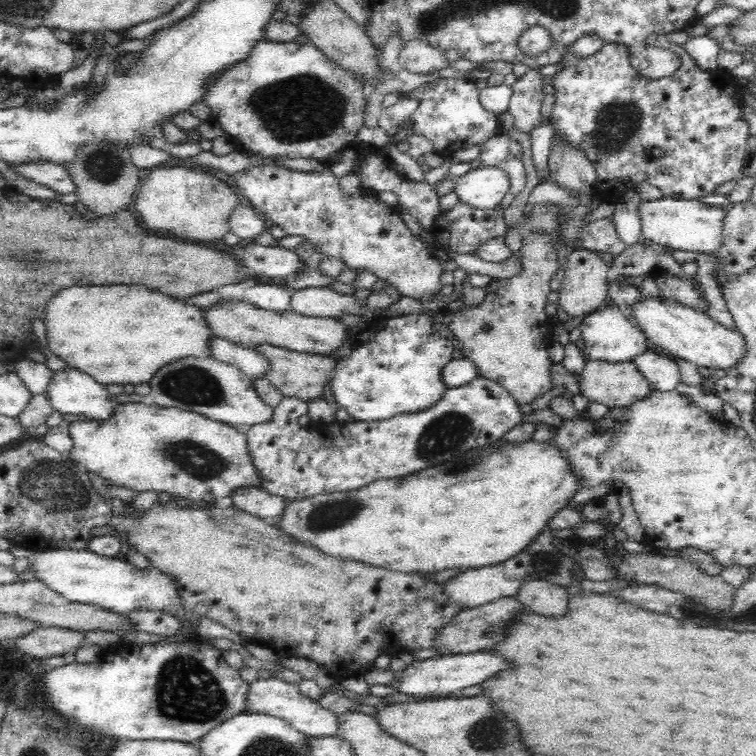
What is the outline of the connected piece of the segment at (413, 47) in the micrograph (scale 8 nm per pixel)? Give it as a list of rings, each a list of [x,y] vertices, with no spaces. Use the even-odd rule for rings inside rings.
[[[410,40],[404,44],[397,56],[397,65],[401,70],[424,75],[449,66],[444,54],[421,40]]]

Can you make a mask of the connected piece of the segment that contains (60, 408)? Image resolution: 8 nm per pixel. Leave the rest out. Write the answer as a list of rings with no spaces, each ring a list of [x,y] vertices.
[[[64,367],[62,370],[54,371],[45,384],[44,395],[47,398],[50,408],[54,412],[60,413],[61,416],[72,415],[74,417],[89,416],[93,417],[95,421],[108,420],[110,416],[114,416],[113,406],[118,403],[110,401],[109,393],[106,396],[104,392],[104,385],[96,382],[90,375],[84,374],[79,370]]]

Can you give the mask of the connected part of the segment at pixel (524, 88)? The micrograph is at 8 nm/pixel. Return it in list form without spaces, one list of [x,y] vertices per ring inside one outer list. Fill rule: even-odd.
[[[529,69],[520,80],[510,86],[512,93],[507,110],[514,116],[515,126],[524,132],[529,133],[538,124],[538,118],[541,116],[542,100],[548,97],[543,94],[543,86],[542,76],[538,73],[538,69]]]

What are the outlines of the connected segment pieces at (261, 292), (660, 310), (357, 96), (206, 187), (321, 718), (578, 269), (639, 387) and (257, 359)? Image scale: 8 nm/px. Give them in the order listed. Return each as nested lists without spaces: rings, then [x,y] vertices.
[[[278,281],[256,284],[244,292],[244,301],[254,307],[274,312],[284,312],[290,308],[290,290],[285,289]]]
[[[640,296],[636,300],[636,304],[632,304],[628,309],[628,316],[630,315],[630,322],[640,329],[640,332],[645,336],[648,344],[650,343],[651,350],[658,352],[664,356],[668,356],[674,360],[682,359],[688,363],[693,363],[696,366],[706,366],[706,368],[720,368],[728,370],[732,366],[737,365],[738,362],[744,358],[746,354],[746,344],[744,338],[738,335],[738,332],[731,332],[724,326],[714,322],[709,318],[705,312],[694,310],[688,306],[683,306],[676,302],[674,298],[666,296]]]
[[[263,40],[262,42],[255,42],[254,50],[249,51],[250,58],[246,58],[246,62],[233,62],[234,66],[227,66],[222,74],[218,74],[218,78],[214,78],[214,82],[210,82],[210,86],[206,86],[206,98],[201,98],[201,101],[211,110],[212,117],[210,120],[216,122],[232,140],[236,140],[236,147],[250,153],[264,156],[292,156],[292,158],[300,156],[300,158],[314,158],[314,160],[318,160],[323,164],[325,162],[338,164],[338,158],[340,158],[342,150],[348,146],[344,142],[354,140],[356,130],[363,126],[364,108],[366,108],[367,101],[366,94],[368,93],[366,83],[359,81],[358,73],[343,69],[342,66],[325,57],[321,51],[310,43],[298,44],[292,43],[292,41],[280,43]]]
[[[153,168],[136,188],[133,197],[139,225],[174,238],[196,242],[218,241],[229,231],[228,216],[236,204],[232,190],[212,176],[196,176],[186,168]]]
[[[270,677],[266,680],[256,679],[248,684],[243,712],[246,714],[268,714],[274,718],[281,718],[284,722],[288,722],[290,726],[294,727],[294,730],[301,732],[308,738],[330,736],[336,733],[337,730],[336,714],[320,706],[317,701],[300,694],[295,684],[275,677]]]
[[[576,250],[568,255],[556,304],[559,306],[562,319],[587,317],[604,305],[608,295],[608,279],[611,277],[611,273],[608,266],[594,254],[594,251]]]
[[[587,360],[577,379],[579,393],[582,396],[610,409],[626,408],[626,406],[638,402],[639,399],[648,398],[653,391],[653,387],[637,371],[637,367],[631,361],[610,363],[601,360]]]
[[[212,335],[208,340],[210,356],[220,362],[237,366],[248,377],[255,380],[267,369],[266,358],[254,352],[253,348],[235,344],[225,338]]]

